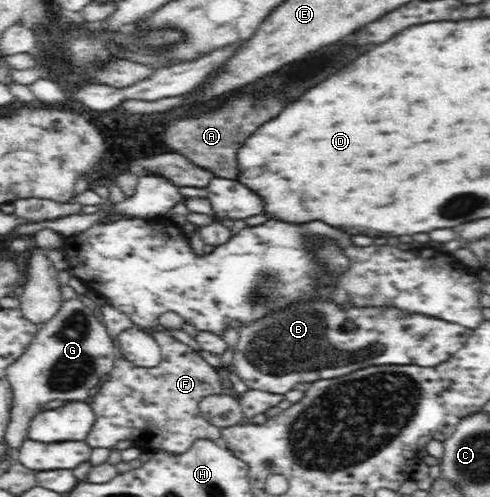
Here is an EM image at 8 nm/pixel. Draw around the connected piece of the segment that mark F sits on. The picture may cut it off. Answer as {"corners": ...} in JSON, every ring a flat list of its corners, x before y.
{"corners":[[109,304,97,308,104,315,105,328,117,352,111,373,104,378,97,394,92,396,90,406,95,414,95,422,86,434,85,442,91,448,108,447,109,449,112,445,116,445,116,441,134,439,148,449,166,449,166,451,178,451,178,453,184,453,198,438,210,438,218,442,219,427,206,421,199,410,199,403,203,397,222,393,222,385,220,385,220,379,216,375,214,366,208,364,196,350,190,348,186,343,174,338,168,332,156,330,152,333,152,337,161,349,159,364,156,367,136,367,118,351,119,343,117,342,121,335,126,334,127,328,133,329,132,320]]}

